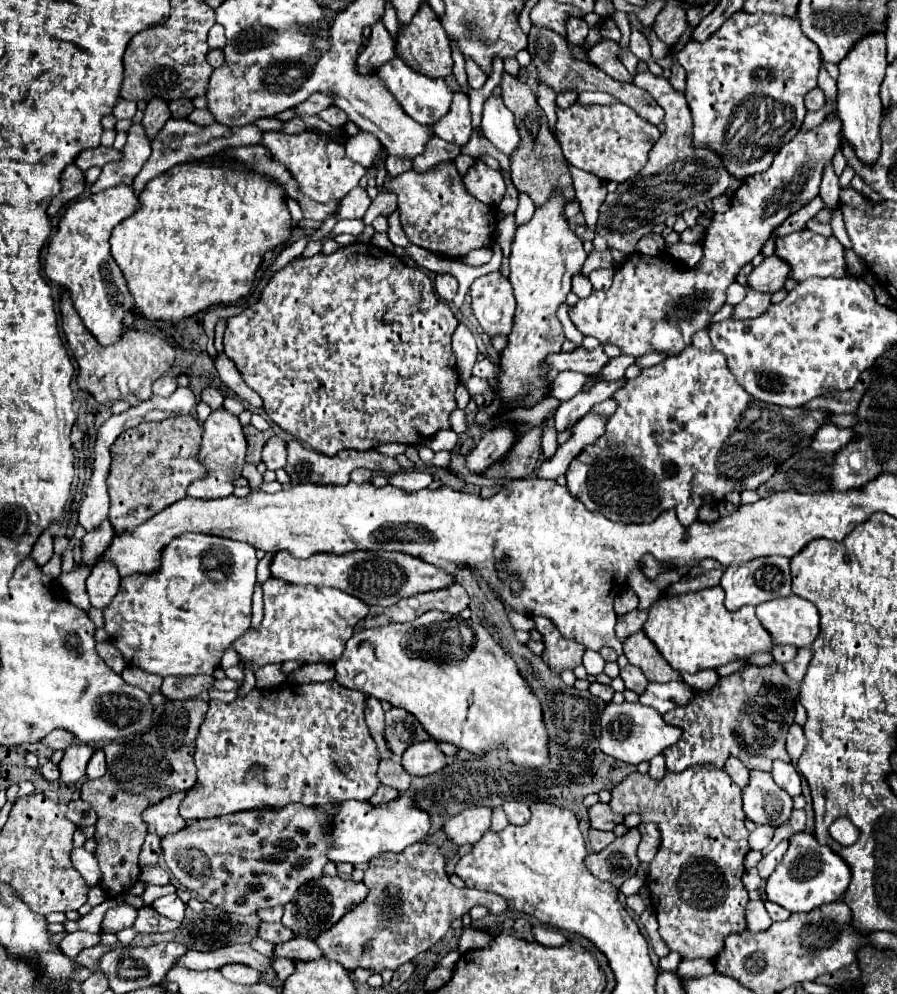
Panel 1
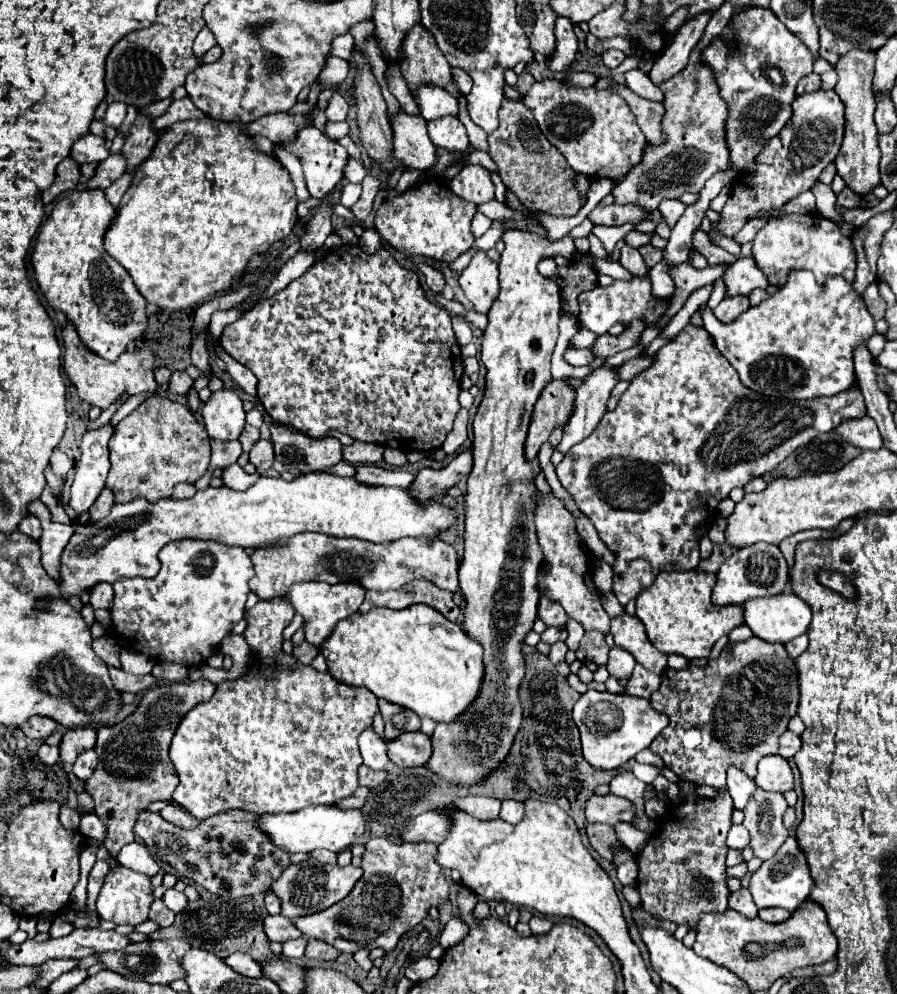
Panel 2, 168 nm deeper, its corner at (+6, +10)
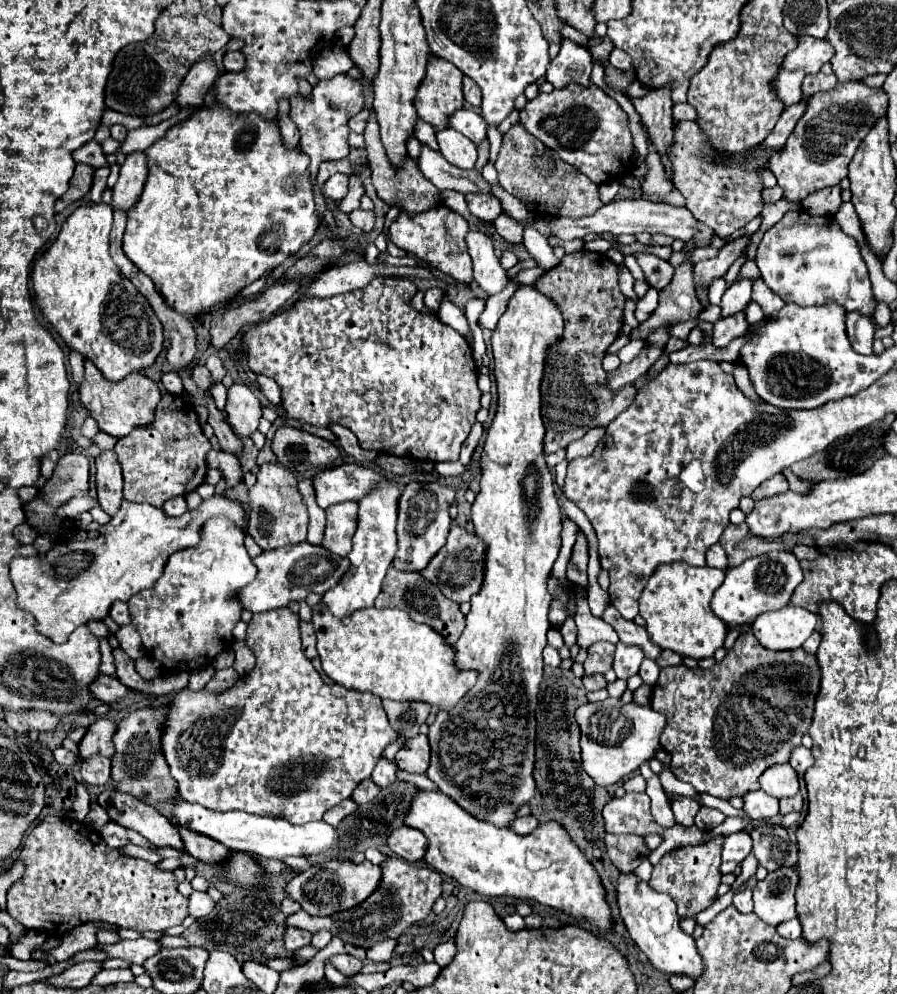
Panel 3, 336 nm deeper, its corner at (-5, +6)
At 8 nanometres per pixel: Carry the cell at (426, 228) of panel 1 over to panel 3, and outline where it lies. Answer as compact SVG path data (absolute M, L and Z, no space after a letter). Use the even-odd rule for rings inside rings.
M437 204L435 208L413 216L409 216L407 212L401 212L389 226L389 240L395 246L403 248L405 252L421 258L429 266L441 270L443 274L449 274L453 280L471 284L473 282L471 256L467 252L467 242L465 242L465 236L469 232L471 232L469 222L459 212L447 208L445 204Z

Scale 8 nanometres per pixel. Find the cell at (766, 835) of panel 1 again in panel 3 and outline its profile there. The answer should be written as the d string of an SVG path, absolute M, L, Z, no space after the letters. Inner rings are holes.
M737 832L725 838L723 846L723 860L733 860L733 862L743 862L753 850L753 840L747 832Z

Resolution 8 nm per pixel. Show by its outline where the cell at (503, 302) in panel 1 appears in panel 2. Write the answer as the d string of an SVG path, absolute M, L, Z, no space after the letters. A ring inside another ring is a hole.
M476 250L470 264L460 274L460 286L476 312L486 314L498 296L498 262Z

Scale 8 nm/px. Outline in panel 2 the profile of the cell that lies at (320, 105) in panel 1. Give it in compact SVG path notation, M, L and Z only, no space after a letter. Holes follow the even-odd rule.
M330 56L326 60L326 66L322 68L320 72L320 88L332 88L332 86L340 86L344 82L344 78L348 76L350 72L350 64L348 60L342 60L342 58L336 58L336 56Z

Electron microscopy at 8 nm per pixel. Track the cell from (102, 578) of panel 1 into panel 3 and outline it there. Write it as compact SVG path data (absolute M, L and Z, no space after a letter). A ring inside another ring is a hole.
M115 602L115 604L111 606L111 610L109 610L109 616L111 616L119 626L131 622L129 610L127 610L127 602Z

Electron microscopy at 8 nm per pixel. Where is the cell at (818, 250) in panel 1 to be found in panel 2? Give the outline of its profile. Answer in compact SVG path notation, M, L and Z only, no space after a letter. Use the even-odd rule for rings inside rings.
M786 214L770 218L752 240L752 256L758 268L766 274L768 284L778 288L786 284L792 270L810 270L822 286L830 276L842 276L846 282L852 282L856 270L856 254L850 238L842 234L838 224L820 214Z

